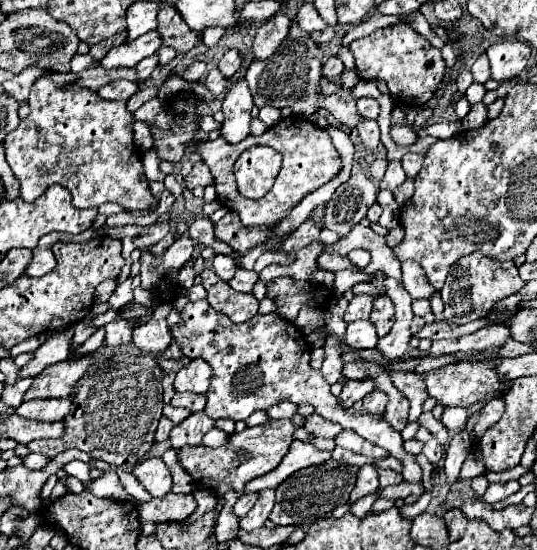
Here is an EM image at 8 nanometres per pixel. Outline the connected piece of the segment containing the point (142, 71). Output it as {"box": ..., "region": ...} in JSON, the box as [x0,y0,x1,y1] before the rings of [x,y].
{"box":[136,55,158,81],"region":[[[156,55],[154,57],[146,57],[142,59],[138,65],[136,65],[136,75],[138,75],[138,81],[146,81],[152,71],[158,67],[158,61],[156,61]]]}

